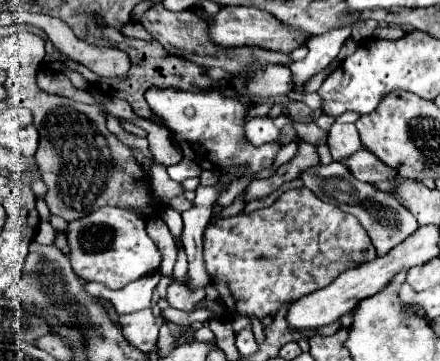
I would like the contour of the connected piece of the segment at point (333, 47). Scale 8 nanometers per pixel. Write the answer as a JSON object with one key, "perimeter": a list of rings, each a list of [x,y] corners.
{"perimeter":[[[355,21],[343,23],[343,27],[337,27],[335,31],[327,31],[327,35],[313,35],[307,41],[307,49],[309,49],[307,57],[303,61],[297,61],[297,63],[289,65],[289,69],[293,71],[295,89],[301,89],[301,85],[309,77],[323,71],[337,57],[345,39],[351,37],[353,25],[355,25]]]}

